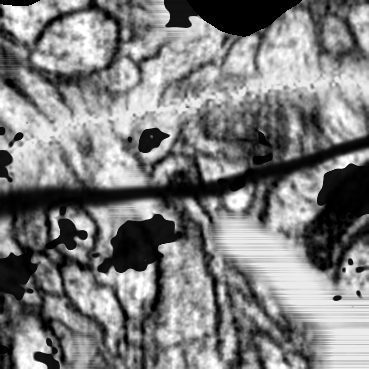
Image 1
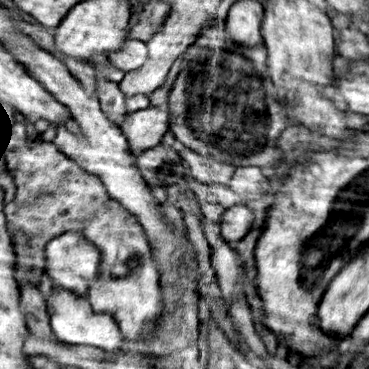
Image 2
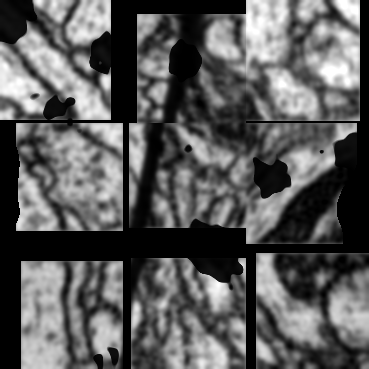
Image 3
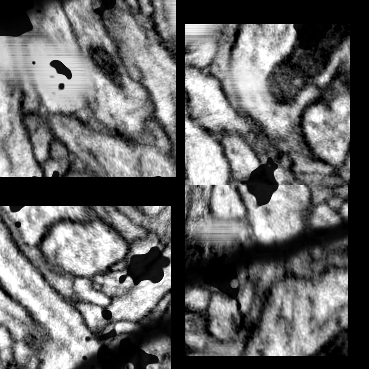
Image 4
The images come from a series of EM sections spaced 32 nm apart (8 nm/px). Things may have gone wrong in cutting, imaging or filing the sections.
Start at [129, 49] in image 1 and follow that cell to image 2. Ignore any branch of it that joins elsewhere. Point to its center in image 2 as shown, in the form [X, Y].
[152, 17]

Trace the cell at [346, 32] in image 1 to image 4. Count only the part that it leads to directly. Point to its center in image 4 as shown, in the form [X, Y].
[321, 217]

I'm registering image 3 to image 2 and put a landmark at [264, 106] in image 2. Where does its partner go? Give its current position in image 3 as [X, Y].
[249, 104]

